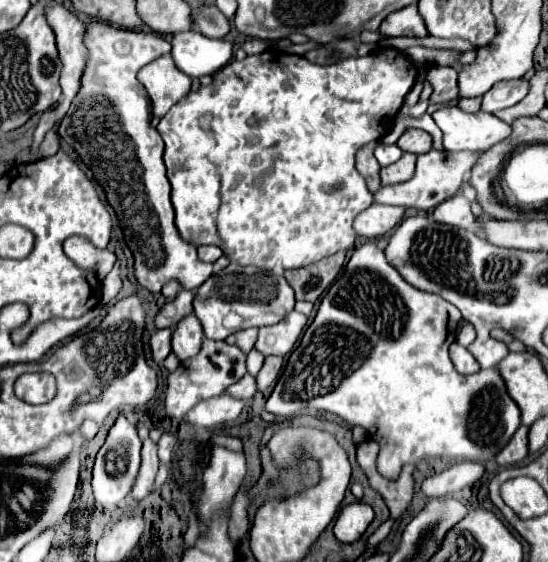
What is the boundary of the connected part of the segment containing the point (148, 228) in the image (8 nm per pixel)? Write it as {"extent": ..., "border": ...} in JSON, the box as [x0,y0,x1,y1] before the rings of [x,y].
{"extent":[58,22,212,292],"border":[[[92,22],[84,36],[90,48],[90,60],[82,76],[82,88],[74,98],[74,106],[66,112],[58,124],[58,136],[62,136],[82,158],[82,162],[94,172],[98,184],[106,190],[110,206],[116,210],[120,226],[124,230],[126,244],[134,252],[134,272],[136,280],[150,292],[160,292],[168,282],[176,280],[186,290],[196,290],[212,276],[212,264],[204,264],[196,256],[196,246],[180,238],[174,226],[174,208],[170,202],[170,184],[166,178],[166,166],[162,162],[164,142],[156,130],[152,130],[150,102],[144,94],[144,86],[136,78],[140,68],[170,54],[170,42],[154,32],[134,32],[118,30],[106,22]]]}

